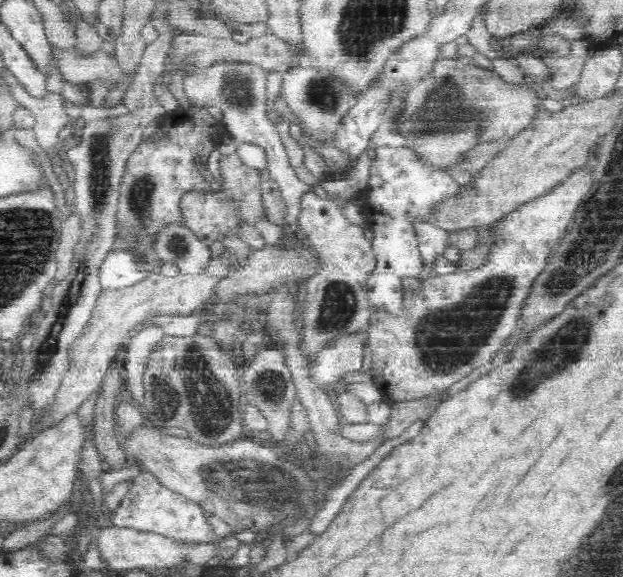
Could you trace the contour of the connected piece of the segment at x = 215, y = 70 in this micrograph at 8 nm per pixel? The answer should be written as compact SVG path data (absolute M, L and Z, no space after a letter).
M220 58L214 60L208 67L186 75L183 79L184 99L190 106L218 107L221 120L226 125L229 136L237 144L258 145L267 151L269 176L280 184L283 197L289 207L288 221L294 224L300 213L302 195L311 191L311 188L300 181L292 170L278 128L268 115L266 75L267 72L264 71L264 68L254 62Z

